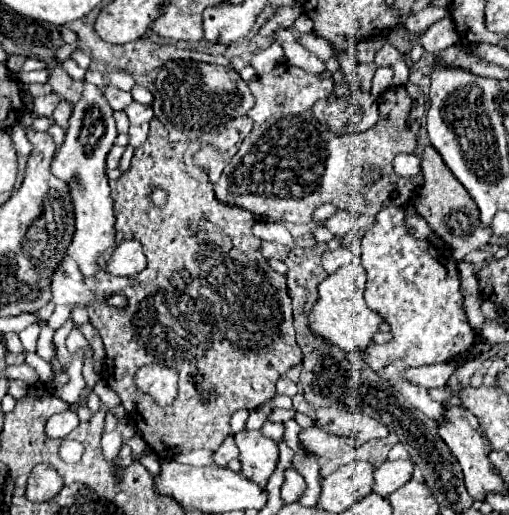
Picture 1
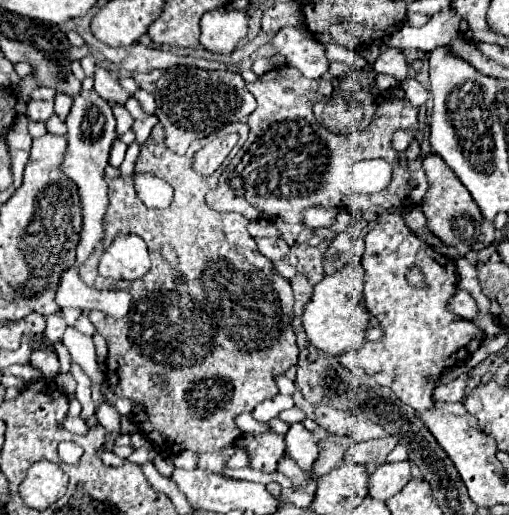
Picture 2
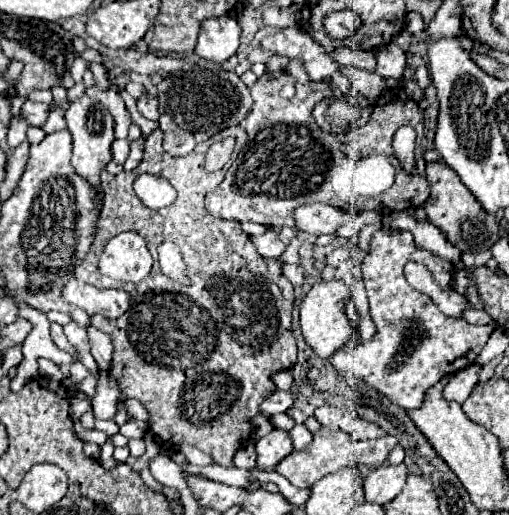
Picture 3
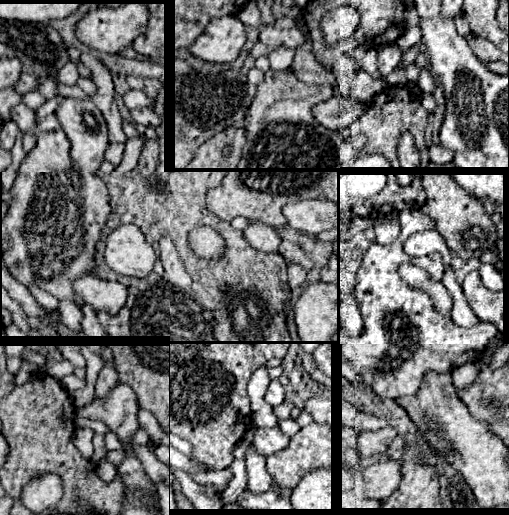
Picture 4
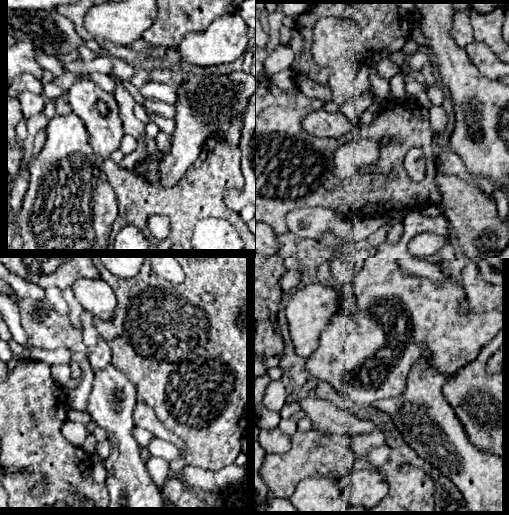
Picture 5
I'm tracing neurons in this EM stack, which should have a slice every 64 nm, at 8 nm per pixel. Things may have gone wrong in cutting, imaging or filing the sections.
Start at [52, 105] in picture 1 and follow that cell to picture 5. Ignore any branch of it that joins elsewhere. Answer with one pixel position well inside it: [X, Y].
[31, 104]

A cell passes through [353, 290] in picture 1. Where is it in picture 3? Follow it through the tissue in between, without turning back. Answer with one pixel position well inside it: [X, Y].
[326, 328]

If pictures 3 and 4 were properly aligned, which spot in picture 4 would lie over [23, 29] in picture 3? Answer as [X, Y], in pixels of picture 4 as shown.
[17, 32]

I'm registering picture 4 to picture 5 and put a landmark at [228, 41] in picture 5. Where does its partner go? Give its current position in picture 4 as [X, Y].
[226, 46]

